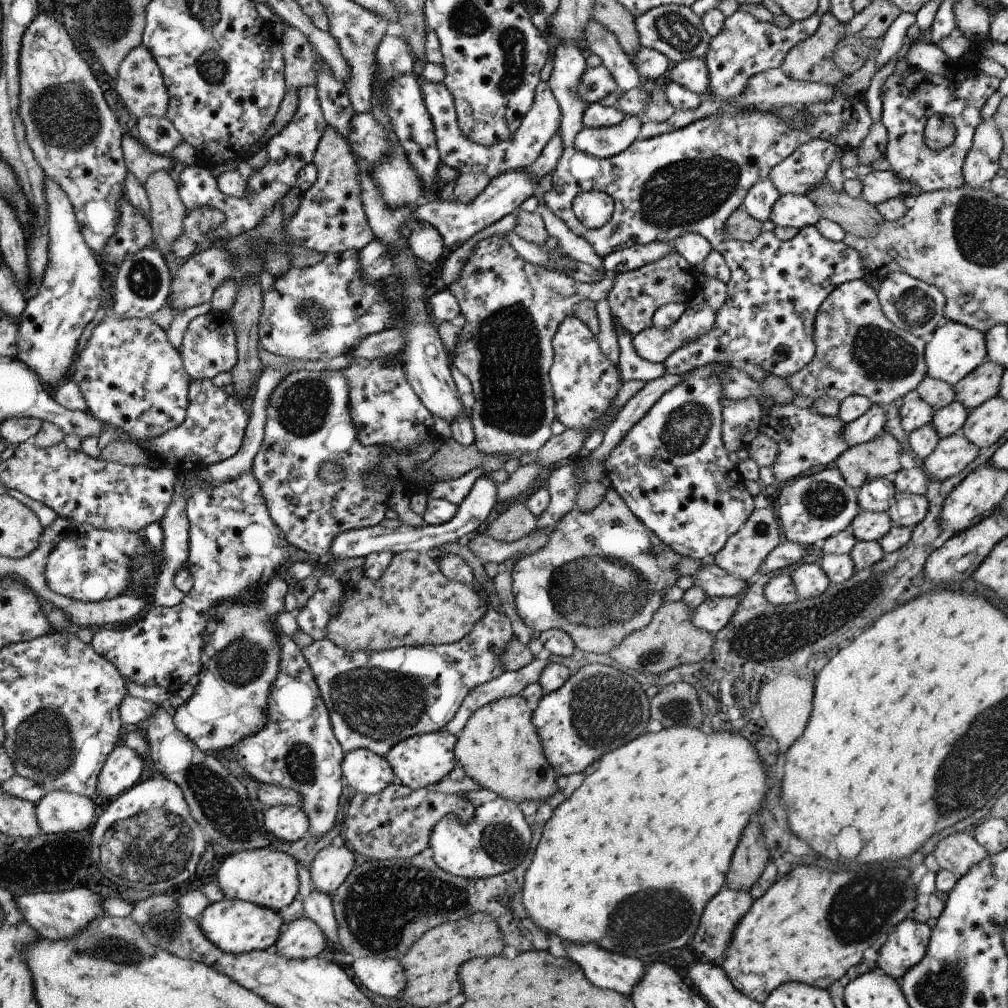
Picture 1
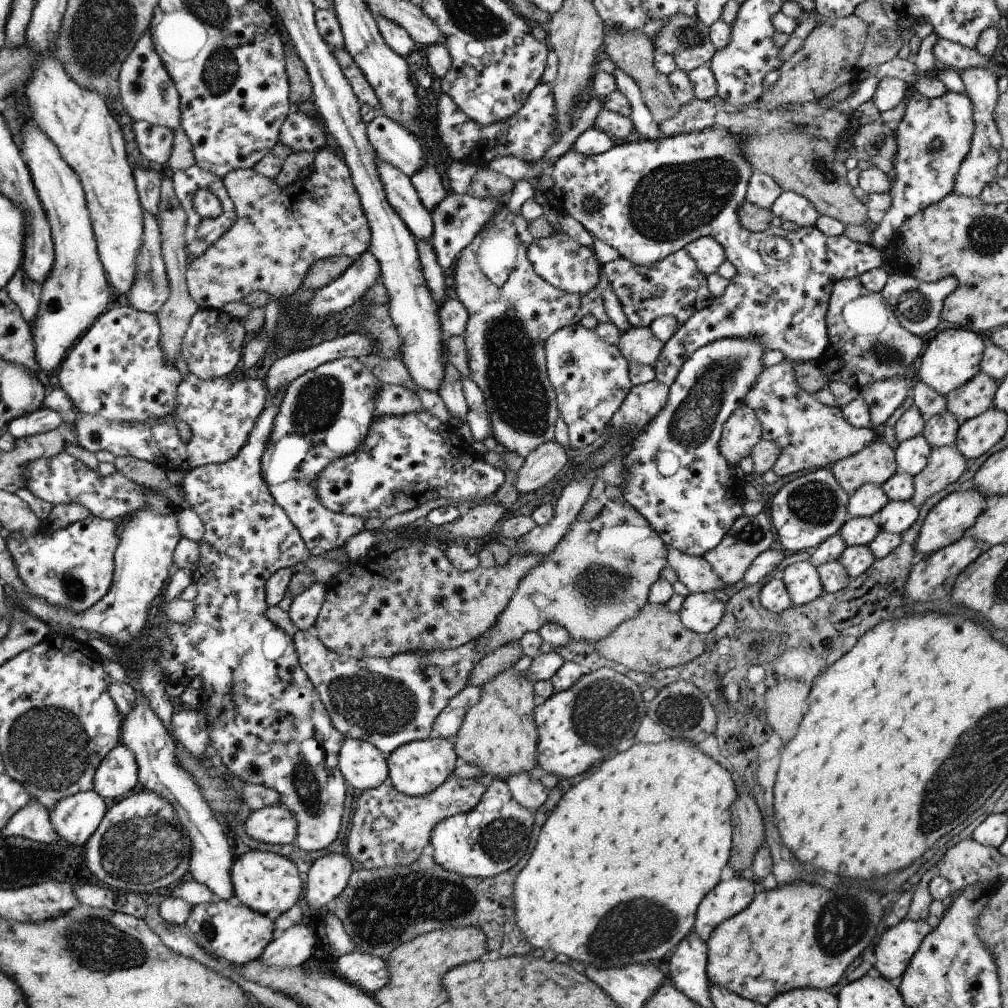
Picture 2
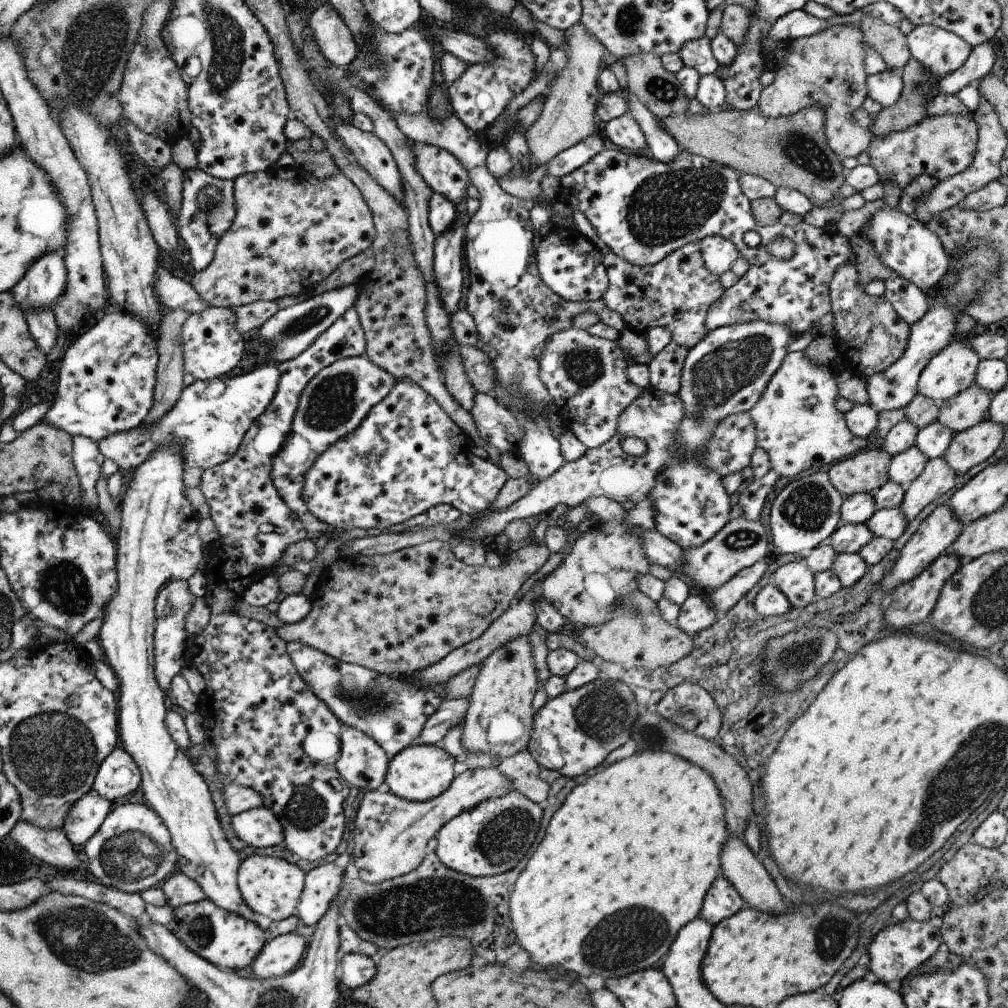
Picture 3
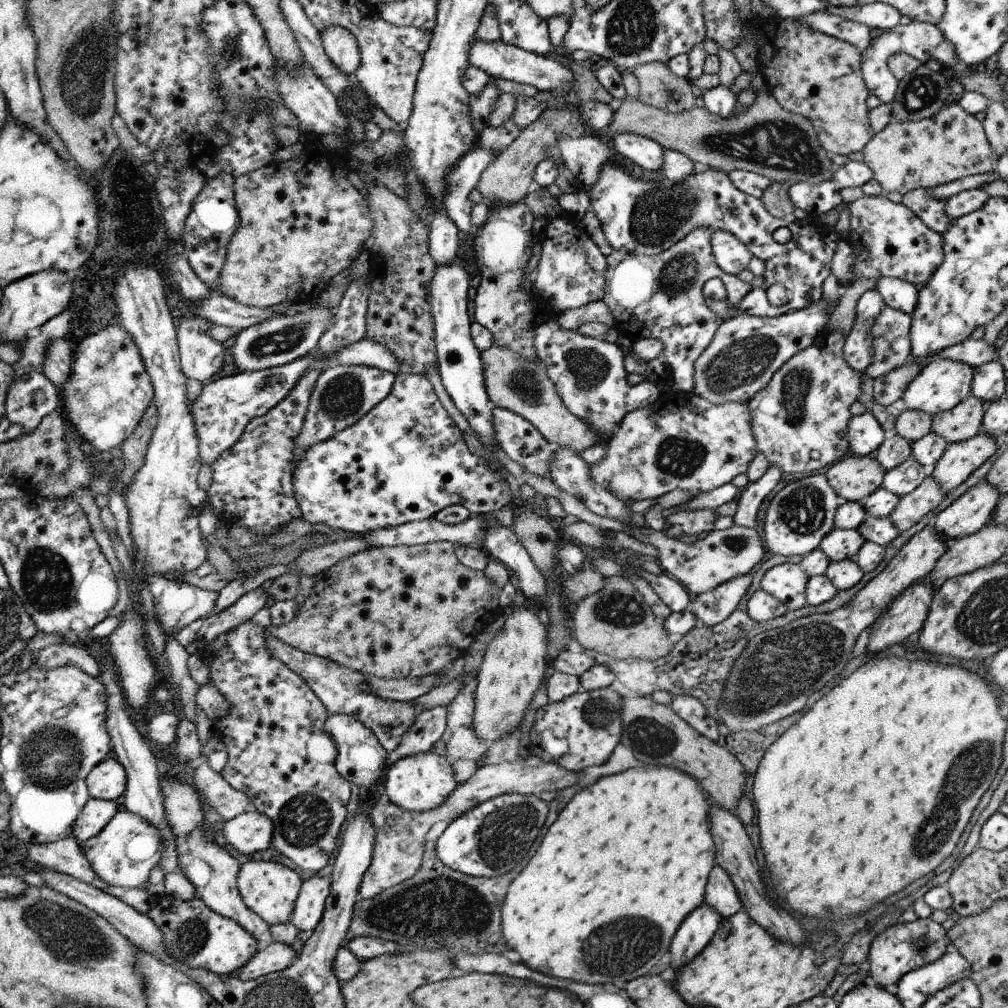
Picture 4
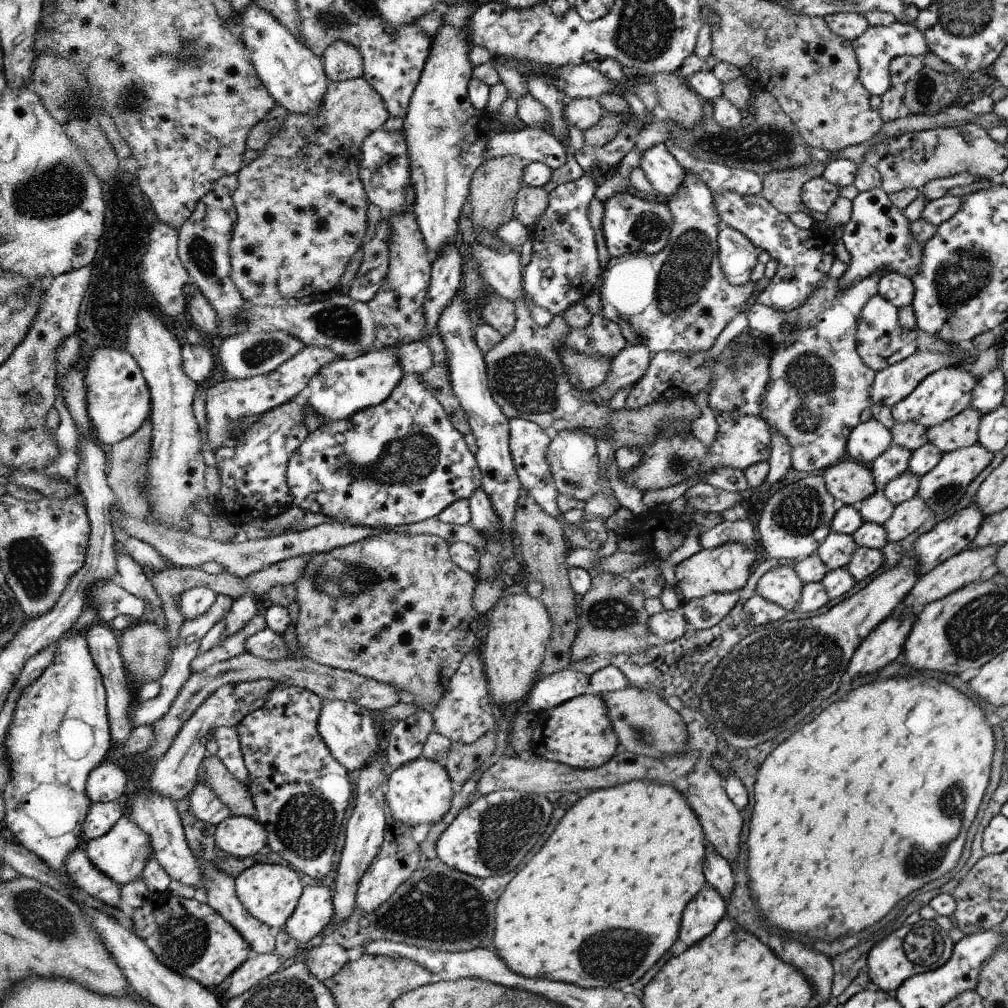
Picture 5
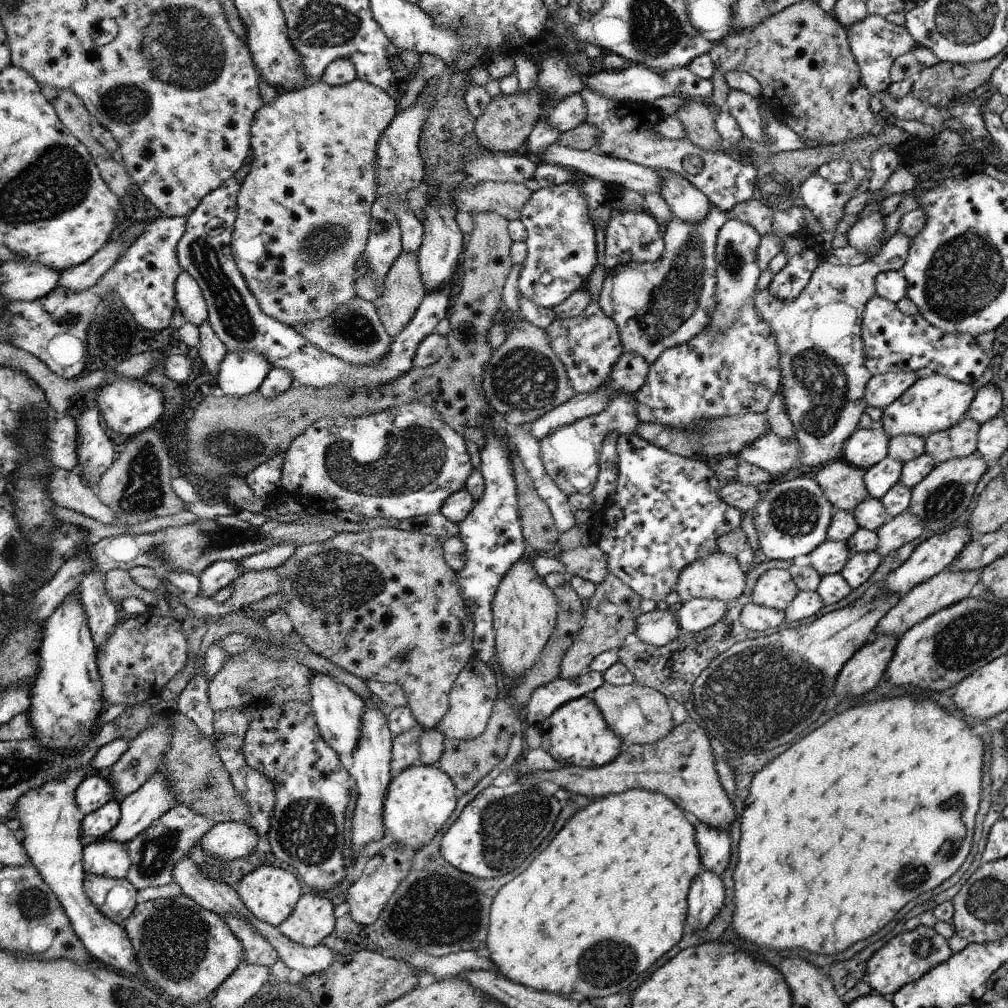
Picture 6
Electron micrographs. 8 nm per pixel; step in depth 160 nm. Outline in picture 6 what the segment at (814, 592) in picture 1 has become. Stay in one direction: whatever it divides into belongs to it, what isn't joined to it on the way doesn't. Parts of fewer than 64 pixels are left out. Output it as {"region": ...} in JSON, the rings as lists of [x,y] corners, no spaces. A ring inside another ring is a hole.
{"region":[[[768,569],[754,585],[751,600],[760,606],[784,611],[796,598],[799,589],[787,569]]]}

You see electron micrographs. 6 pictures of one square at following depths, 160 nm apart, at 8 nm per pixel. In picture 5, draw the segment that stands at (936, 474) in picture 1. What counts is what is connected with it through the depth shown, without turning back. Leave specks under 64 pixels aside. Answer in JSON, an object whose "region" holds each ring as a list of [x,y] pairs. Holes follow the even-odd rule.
{"region":[[[918,494],[895,506],[892,516],[883,524],[887,539],[900,542],[920,528],[931,514],[928,503]]]}

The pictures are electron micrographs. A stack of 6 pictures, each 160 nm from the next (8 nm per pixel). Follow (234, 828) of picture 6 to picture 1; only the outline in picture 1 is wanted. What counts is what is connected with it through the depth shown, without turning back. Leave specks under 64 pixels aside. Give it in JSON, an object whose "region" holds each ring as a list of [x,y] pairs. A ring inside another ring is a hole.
{"region":[[[301,804],[270,807],[264,813],[266,831],[286,843],[307,836],[308,826],[308,817]]]}

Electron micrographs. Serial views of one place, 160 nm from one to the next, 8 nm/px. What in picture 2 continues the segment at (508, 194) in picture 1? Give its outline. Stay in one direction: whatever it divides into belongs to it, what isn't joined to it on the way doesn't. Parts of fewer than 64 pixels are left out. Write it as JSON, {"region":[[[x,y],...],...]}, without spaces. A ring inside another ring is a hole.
{"region":[[[453,193],[446,195],[438,203],[438,206],[431,212],[434,231],[432,245],[436,250],[437,261],[444,271],[454,264],[460,251],[476,238],[476,235],[488,224],[488,221],[495,218],[497,211],[503,207],[503,204],[505,206],[507,198],[508,194],[504,195],[504,198],[476,198],[468,193]]]}

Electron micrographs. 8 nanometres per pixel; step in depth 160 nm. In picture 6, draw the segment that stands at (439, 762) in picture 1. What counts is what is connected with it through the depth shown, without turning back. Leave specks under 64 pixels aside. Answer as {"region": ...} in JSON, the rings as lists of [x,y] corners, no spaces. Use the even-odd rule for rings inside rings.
{"region":[[[414,764],[405,768],[401,773],[398,773],[391,782],[388,789],[387,802],[383,810],[384,824],[387,826],[388,832],[386,838],[389,841],[394,841],[398,846],[408,850],[411,854],[419,850],[413,850],[412,846],[423,846],[429,844],[432,836],[446,824],[446,820],[450,818],[450,814],[456,808],[456,791],[452,779],[437,765]]]}

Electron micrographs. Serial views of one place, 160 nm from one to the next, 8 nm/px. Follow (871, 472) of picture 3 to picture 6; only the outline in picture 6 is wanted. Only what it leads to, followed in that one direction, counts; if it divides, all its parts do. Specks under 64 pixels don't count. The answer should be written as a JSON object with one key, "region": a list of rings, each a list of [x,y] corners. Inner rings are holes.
{"region":[[[836,460],[820,467],[815,479],[835,510],[852,511],[869,496],[865,471],[846,460]]]}

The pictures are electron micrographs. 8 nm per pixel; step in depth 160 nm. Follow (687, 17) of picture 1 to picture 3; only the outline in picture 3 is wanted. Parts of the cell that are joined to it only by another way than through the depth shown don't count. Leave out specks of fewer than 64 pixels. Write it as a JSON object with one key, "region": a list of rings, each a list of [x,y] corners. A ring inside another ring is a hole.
{"region":[[[700,37],[692,42],[682,45],[677,52],[684,62],[684,66],[696,69],[701,76],[718,72],[720,65],[711,49],[711,40]]]}

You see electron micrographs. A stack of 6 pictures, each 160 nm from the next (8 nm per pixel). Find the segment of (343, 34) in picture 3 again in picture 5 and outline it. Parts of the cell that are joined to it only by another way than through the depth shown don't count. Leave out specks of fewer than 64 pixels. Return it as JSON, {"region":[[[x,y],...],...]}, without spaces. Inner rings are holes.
{"region":[[[332,42],[324,49],[322,61],[330,81],[345,81],[363,76],[363,55],[352,43]]]}

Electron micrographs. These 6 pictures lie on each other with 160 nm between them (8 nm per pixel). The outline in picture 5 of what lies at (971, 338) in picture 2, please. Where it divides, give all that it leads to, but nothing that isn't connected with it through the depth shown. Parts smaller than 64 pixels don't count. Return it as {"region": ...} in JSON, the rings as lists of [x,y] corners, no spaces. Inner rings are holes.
{"region":[[[942,367],[929,374],[907,397],[891,407],[892,416],[897,423],[914,421],[929,429],[970,407],[976,383],[966,367]]]}

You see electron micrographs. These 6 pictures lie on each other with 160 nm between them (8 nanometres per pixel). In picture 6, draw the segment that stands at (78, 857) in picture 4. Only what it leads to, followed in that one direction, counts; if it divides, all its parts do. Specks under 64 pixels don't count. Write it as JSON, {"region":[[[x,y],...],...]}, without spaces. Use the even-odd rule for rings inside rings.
{"region":[[[86,873],[83,885],[91,901],[115,923],[124,925],[134,912],[137,889],[127,878],[111,879],[104,875]]]}

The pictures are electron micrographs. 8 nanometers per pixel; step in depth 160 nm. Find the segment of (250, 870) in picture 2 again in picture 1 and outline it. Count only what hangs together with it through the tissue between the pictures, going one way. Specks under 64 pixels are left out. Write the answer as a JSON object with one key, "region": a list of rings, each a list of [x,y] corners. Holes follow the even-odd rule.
{"region":[[[272,847],[244,850],[233,855],[226,855],[218,875],[218,887],[225,899],[252,902],[270,910],[280,911],[291,905],[298,894],[298,868],[296,860],[286,852],[279,852]]]}

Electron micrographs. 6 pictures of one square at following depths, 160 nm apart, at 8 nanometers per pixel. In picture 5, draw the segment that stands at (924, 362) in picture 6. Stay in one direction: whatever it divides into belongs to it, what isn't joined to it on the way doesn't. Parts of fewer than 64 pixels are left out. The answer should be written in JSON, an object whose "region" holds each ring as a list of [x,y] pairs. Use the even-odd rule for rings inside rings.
{"region":[[[878,293],[869,298],[860,311],[856,331],[857,353],[864,364],[869,366],[875,373],[904,360],[918,351],[952,352],[954,349],[962,350],[960,346],[948,345],[935,336],[922,333],[918,328],[911,331],[902,329],[897,319],[898,313],[899,308],[896,308],[889,300]]]}

